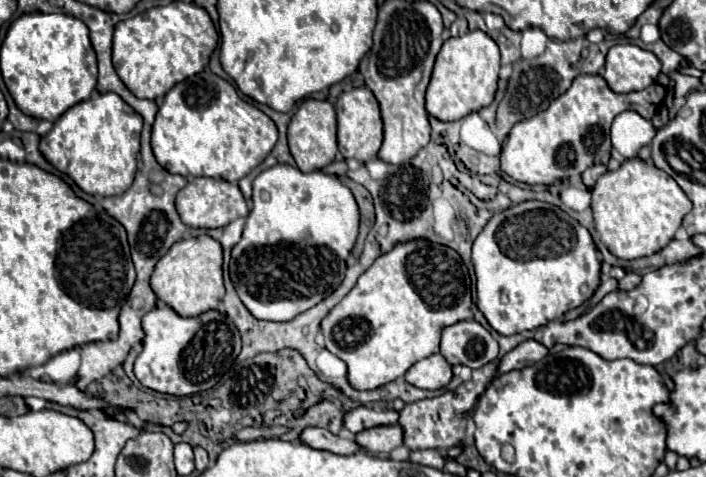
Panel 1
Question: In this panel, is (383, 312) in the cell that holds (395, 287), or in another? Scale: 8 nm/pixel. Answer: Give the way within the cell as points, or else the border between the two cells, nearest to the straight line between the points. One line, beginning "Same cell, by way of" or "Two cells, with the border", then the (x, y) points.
Same cell, by way of (388, 307)

